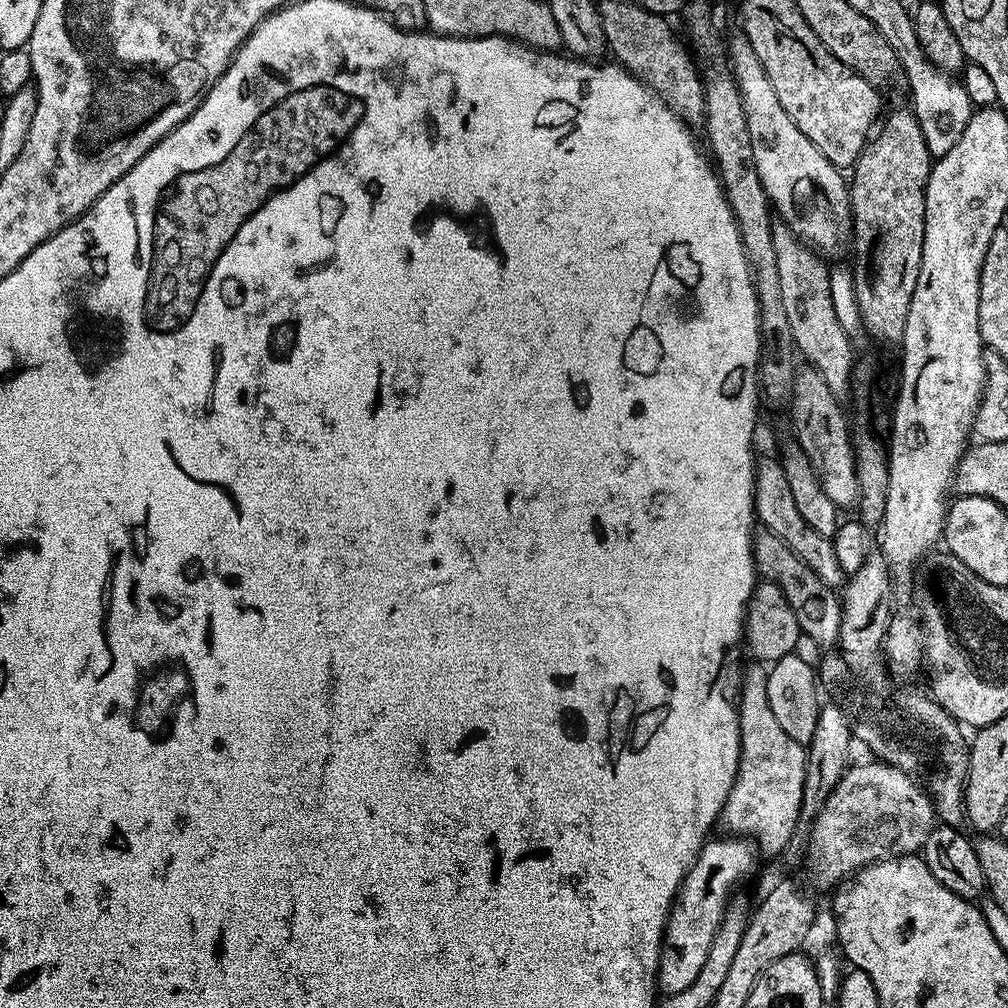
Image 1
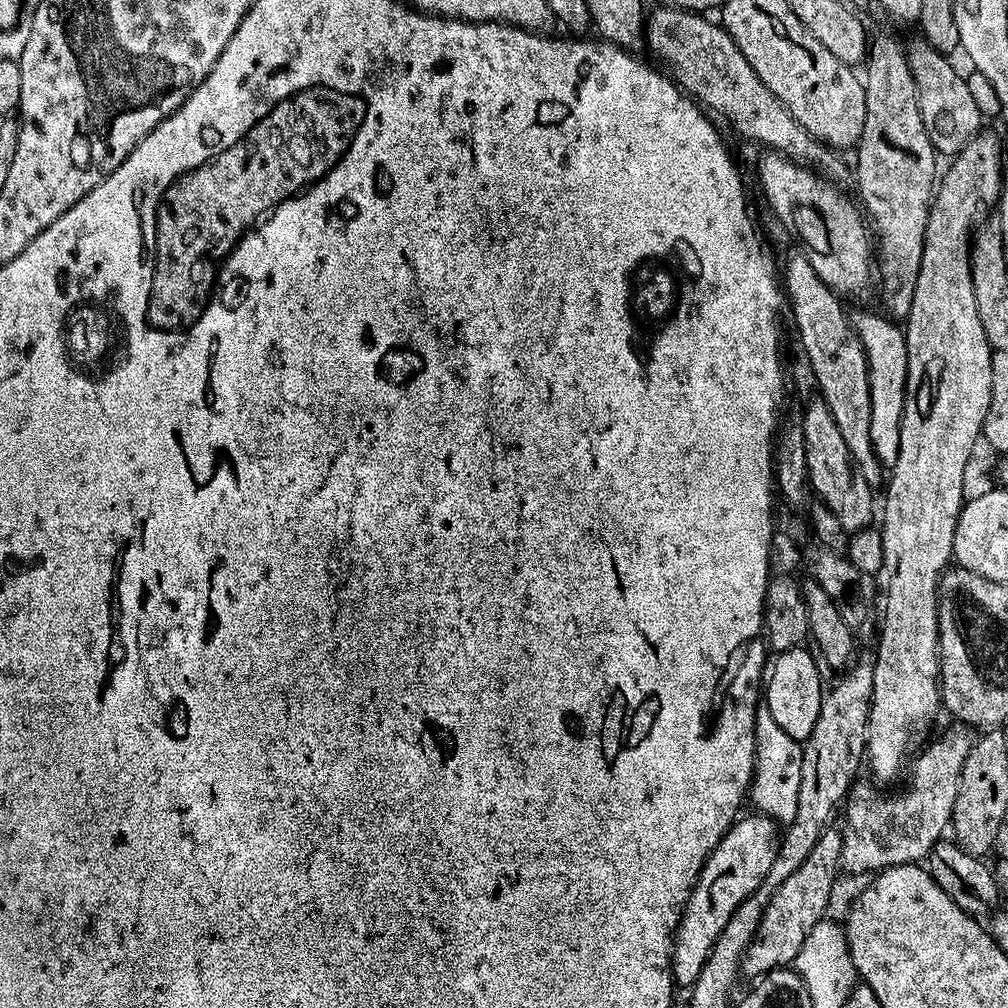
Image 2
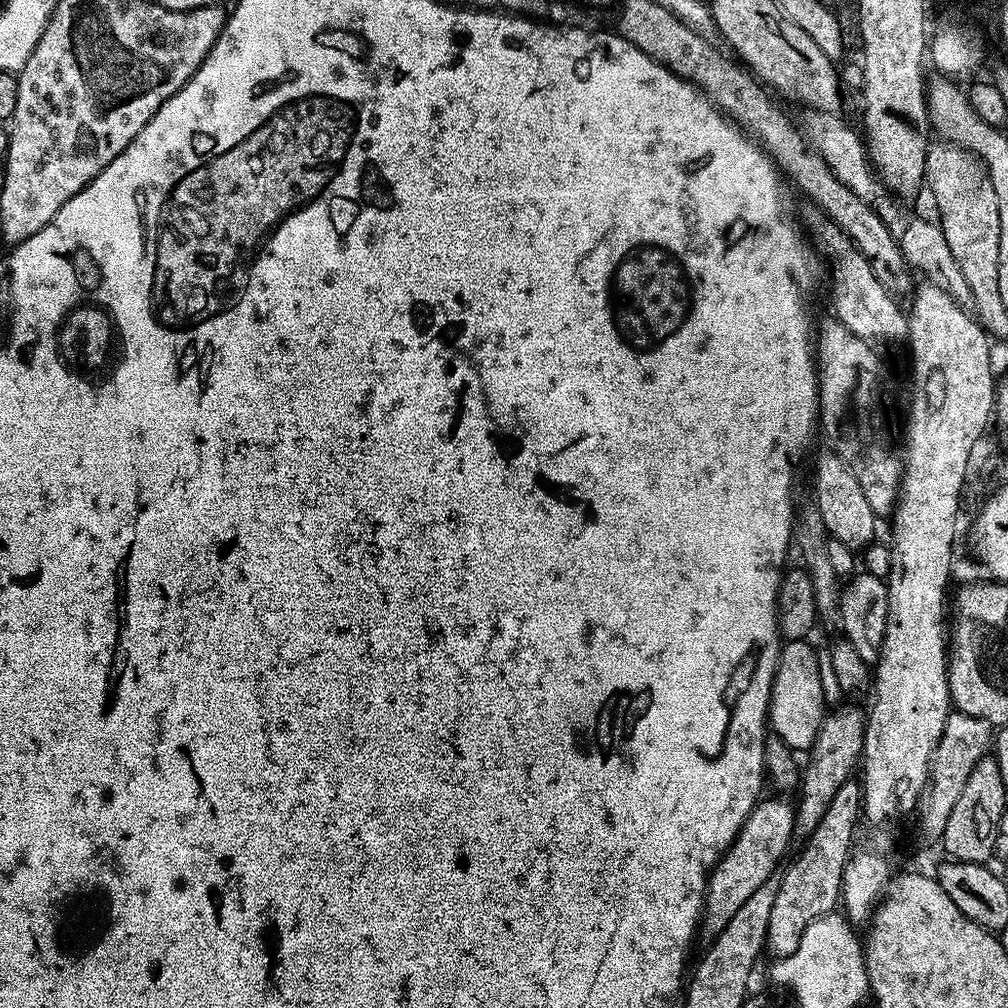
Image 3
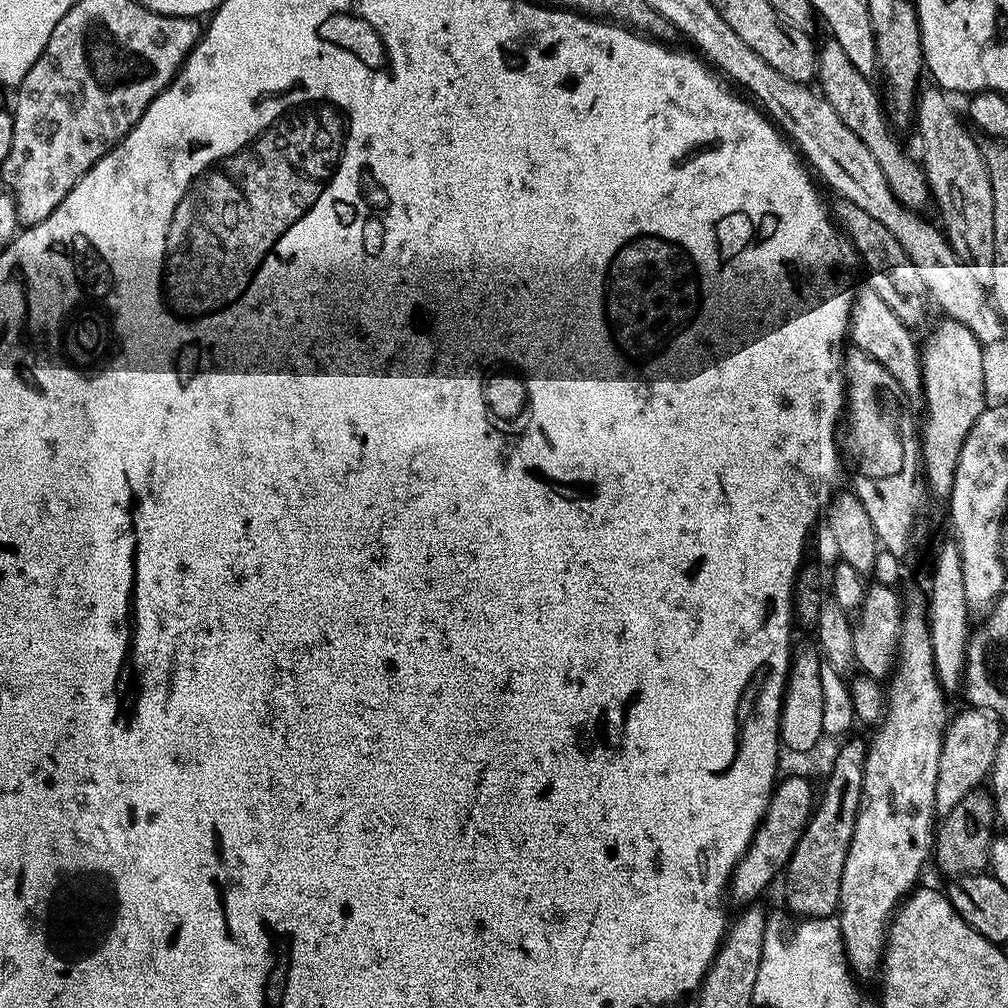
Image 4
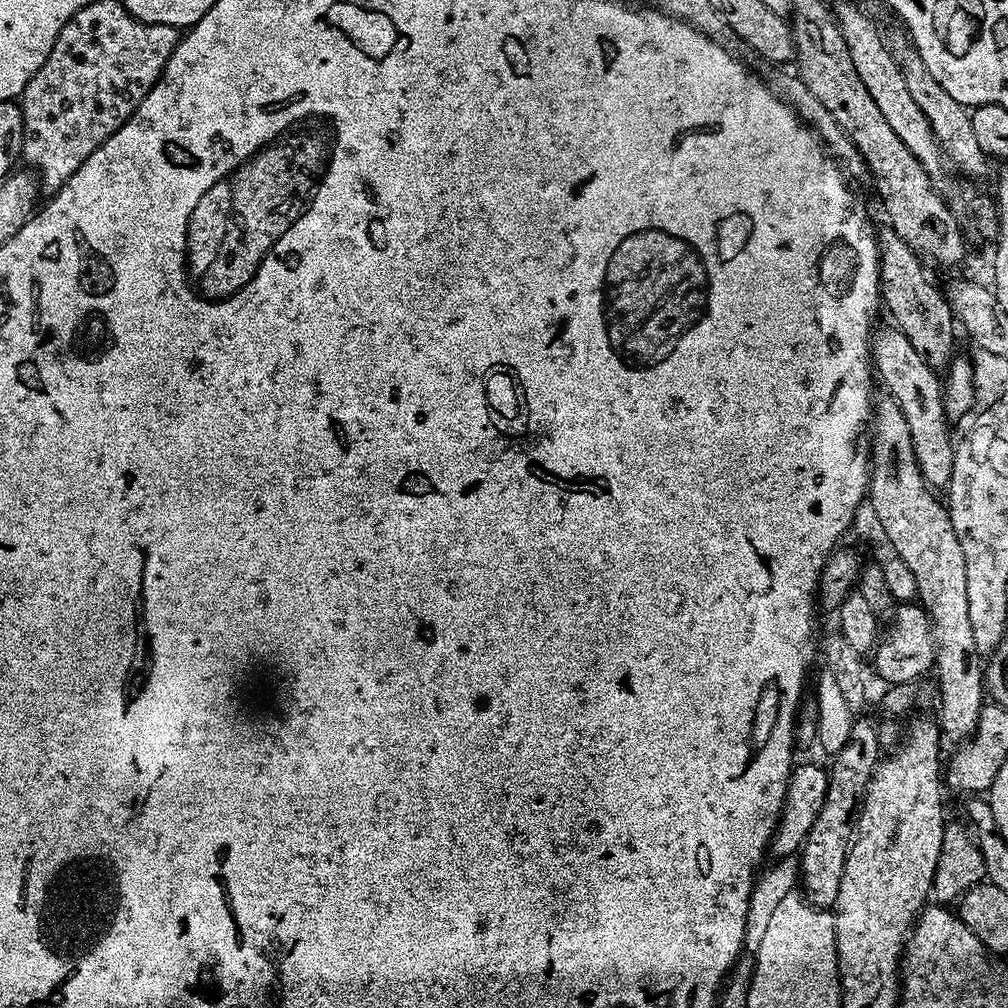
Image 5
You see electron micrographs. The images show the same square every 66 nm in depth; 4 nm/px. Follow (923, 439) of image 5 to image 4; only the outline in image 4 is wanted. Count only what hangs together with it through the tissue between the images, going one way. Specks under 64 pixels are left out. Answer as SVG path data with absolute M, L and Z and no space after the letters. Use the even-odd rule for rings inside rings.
M867 286L861 287L860 292L855 293L852 302L852 318L850 321L850 340L857 348L861 348L874 362L886 366L890 370L894 382L902 386L905 401L916 402L924 399L924 379L922 378L922 366L920 365L920 348L918 340L915 340L913 329L907 328L902 318L894 315L894 310L874 294L874 290Z

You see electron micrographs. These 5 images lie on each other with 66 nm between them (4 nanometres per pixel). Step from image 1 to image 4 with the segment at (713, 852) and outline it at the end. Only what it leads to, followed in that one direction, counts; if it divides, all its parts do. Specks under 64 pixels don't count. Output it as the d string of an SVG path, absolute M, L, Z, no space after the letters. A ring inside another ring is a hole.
M788 776L779 781L772 790L772 797L768 800L768 809L756 828L754 838L742 854L738 866L732 871L730 881L730 896L740 903L740 906L748 906L756 900L768 886L775 882L785 871L791 856L798 846L799 839L802 838L804 828L807 826L817 803L817 793L812 793L812 784L804 776Z

